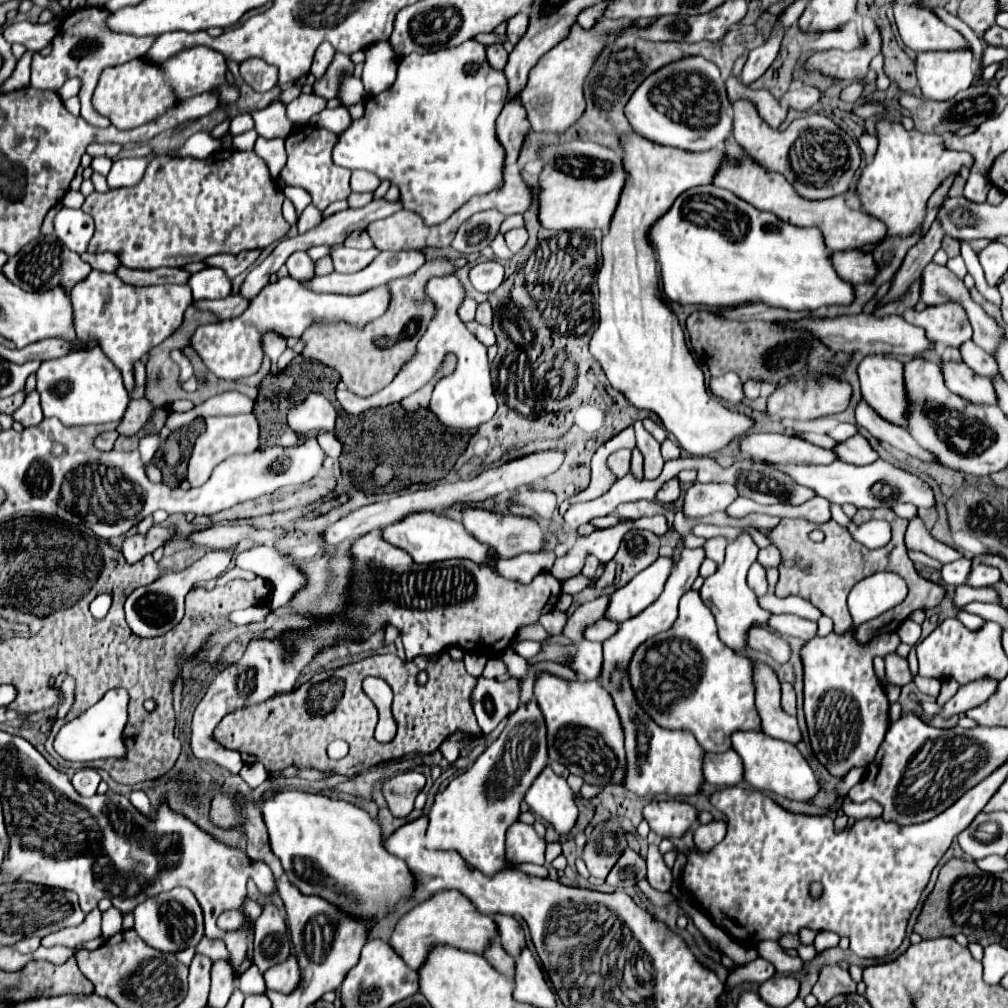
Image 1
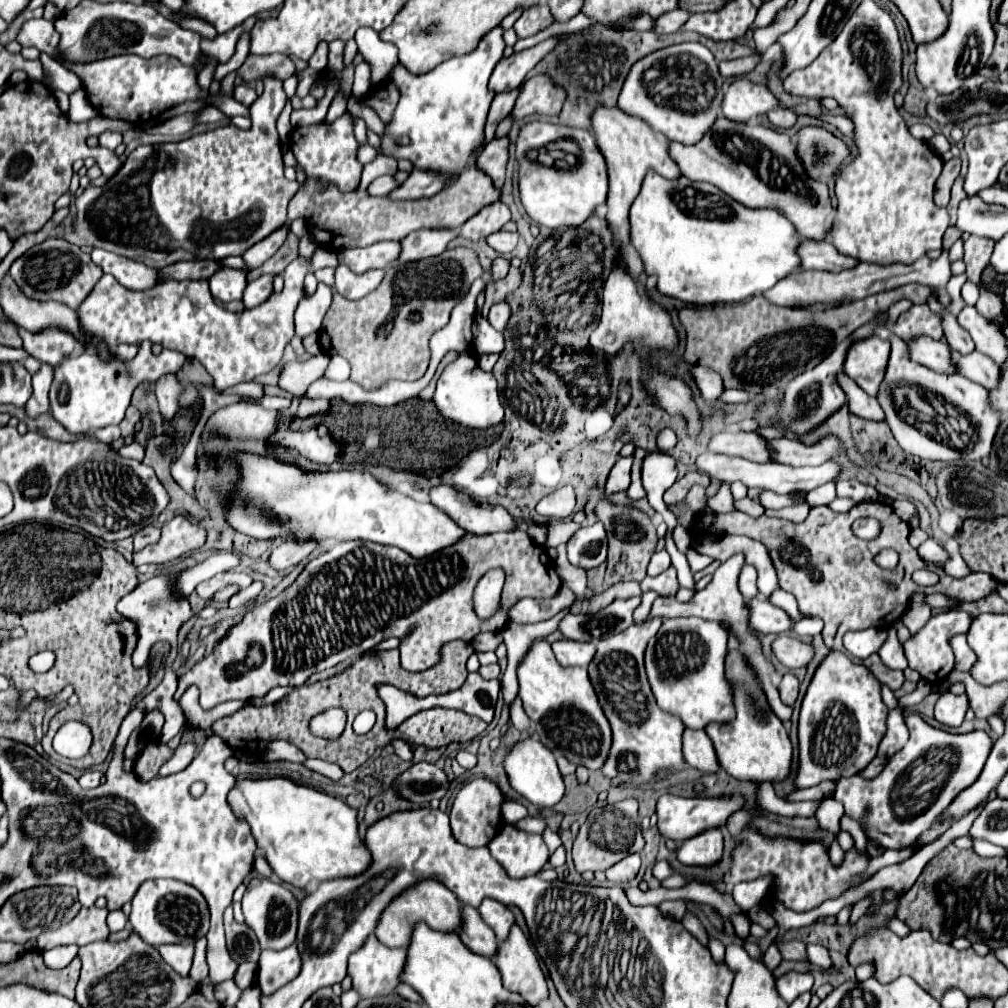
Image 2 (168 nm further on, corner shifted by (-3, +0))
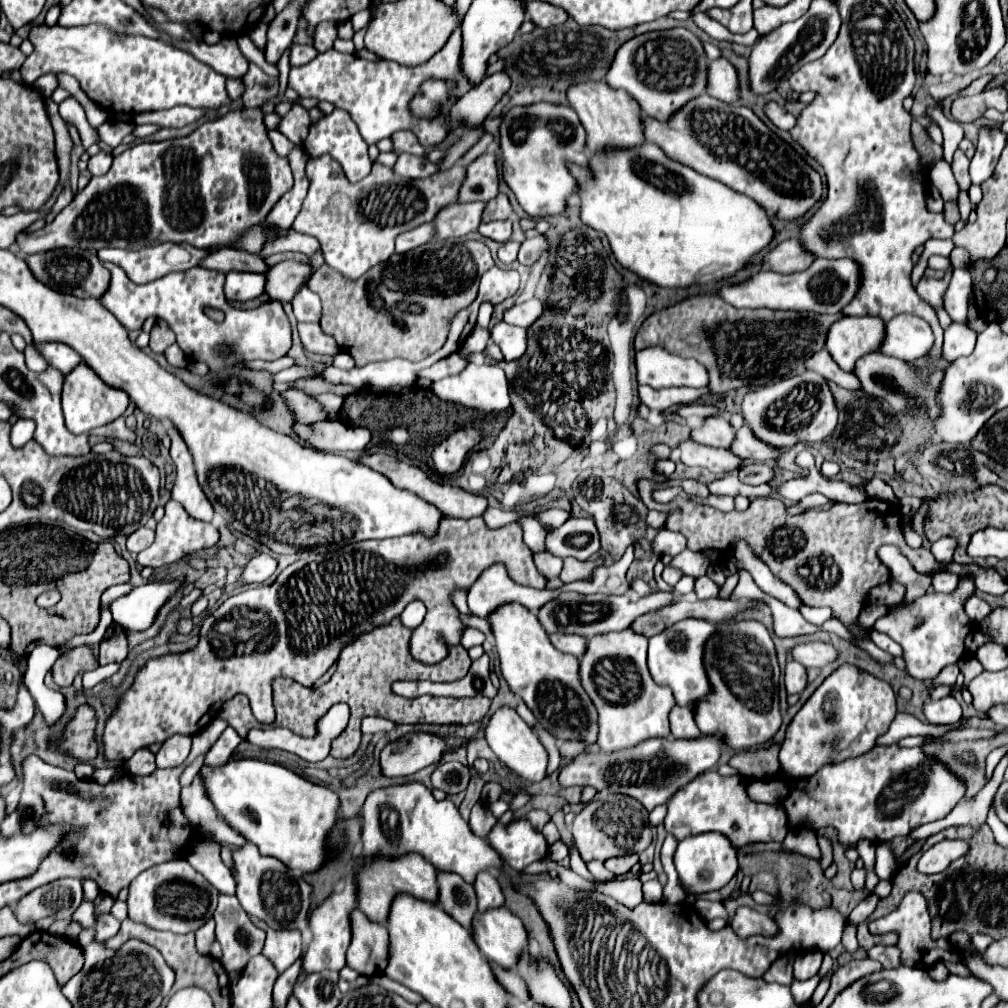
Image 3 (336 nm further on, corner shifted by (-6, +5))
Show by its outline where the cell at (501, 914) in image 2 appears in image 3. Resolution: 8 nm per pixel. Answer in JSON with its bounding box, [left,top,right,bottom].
[476,872,504,912]

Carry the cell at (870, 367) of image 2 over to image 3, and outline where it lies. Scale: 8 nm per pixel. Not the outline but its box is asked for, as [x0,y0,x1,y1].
[826,316,886,374]

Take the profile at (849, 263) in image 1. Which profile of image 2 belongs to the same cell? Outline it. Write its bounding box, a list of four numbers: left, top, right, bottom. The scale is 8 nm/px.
[797,241,859,271]

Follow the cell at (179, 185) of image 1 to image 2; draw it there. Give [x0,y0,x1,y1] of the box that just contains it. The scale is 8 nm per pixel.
[53,77,299,269]

